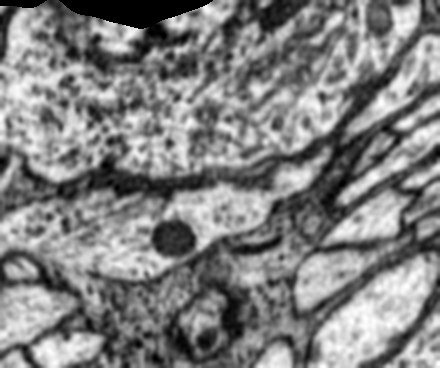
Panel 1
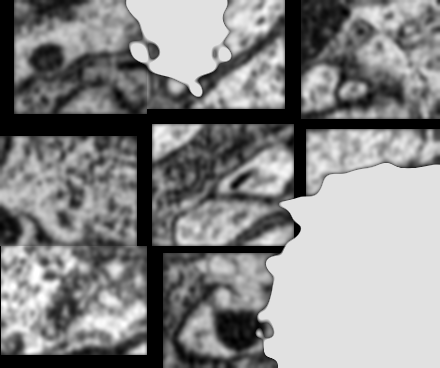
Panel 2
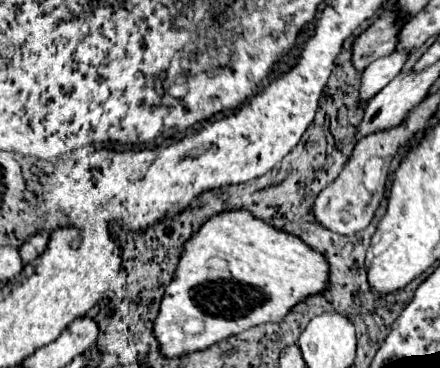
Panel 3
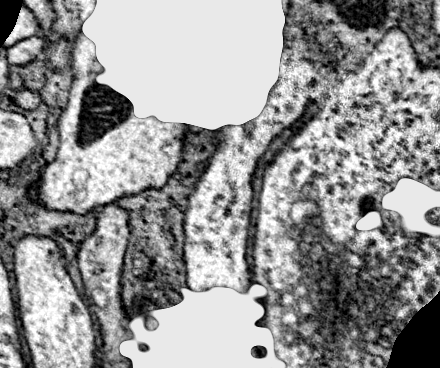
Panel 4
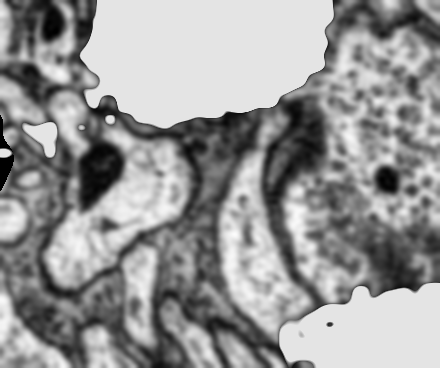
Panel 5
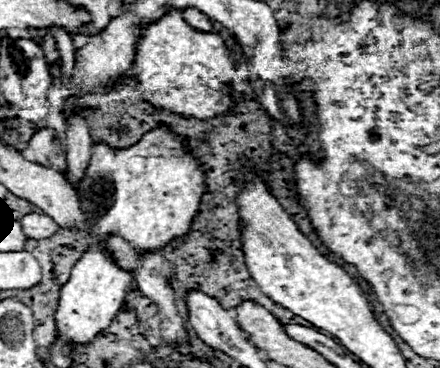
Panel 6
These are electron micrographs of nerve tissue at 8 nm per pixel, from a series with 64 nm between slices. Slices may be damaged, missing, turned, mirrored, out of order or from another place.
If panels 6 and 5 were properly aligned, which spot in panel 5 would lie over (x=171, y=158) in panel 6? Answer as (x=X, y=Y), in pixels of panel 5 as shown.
(x=178, y=157)

